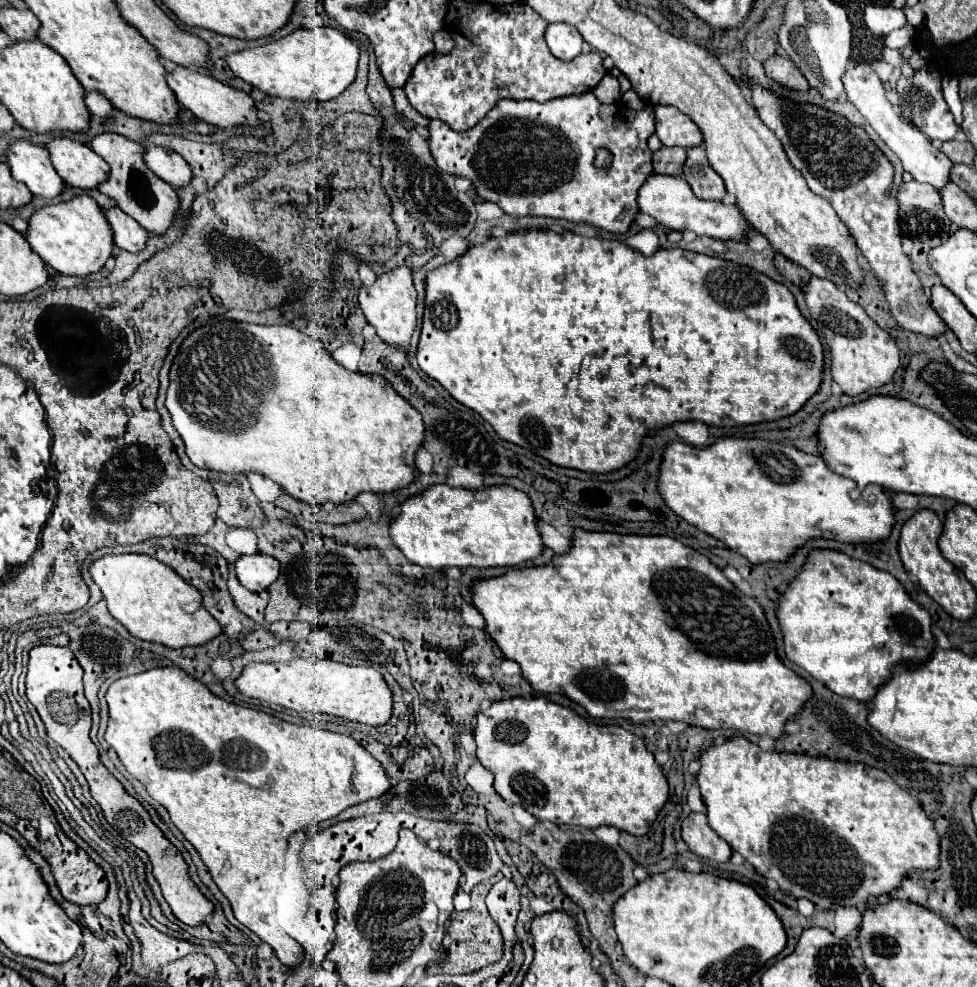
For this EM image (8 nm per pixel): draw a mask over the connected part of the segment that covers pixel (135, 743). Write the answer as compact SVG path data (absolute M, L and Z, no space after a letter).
M158 667L158 669L150 669L150 671L144 671L144 673L138 673L138 675L130 675L130 677L122 677L122 679L118 679L118 681L114 681L112 685L110 685L110 689L108 689L108 693L106 693L106 701L108 701L108 709L110 709L110 719L108 719L108 729L106 729L106 741L108 741L108 745L118 753L118 757L120 757L120 761L122 761L122 765L126 767L126 771L134 777L134 779L138 779L144 787L146 787L146 791L148 791L148 795L154 799L154 801L158 801L162 807L166 807L166 811L170 813L170 819L172 819L172 823L182 831L182 835L194 845L194 849L198 851L198 855L202 857L202 861L204 861L204 865L208 867L208 871L210 871L210 875L212 875L212 879L214 879L214 883L218 885L218 889L224 893L224 897L230 901L230 905L232 905L232 911L234 911L234 917L244 925L244 927L248 927L250 931L254 931L264 943L268 943L272 949L274 949L274 955L280 959L280 963L282 965L286 965L286 967L296 967L300 961L302 961L302 957L304 957L304 949L302 949L302 945L298 943L298 941L294 941L286 931L276 931L276 921L268 915L268 911L264 909L264 907L270 907L270 905L266 905L266 899L262 899L262 895L266 895L268 891L272 891L274 887L278 887L278 881L280 881L280 875L282 875L282 871L284 871L284 853L286 853L286 845L288 845L288 837L292 835L292 833L296 833L296 831L300 831L302 827L308 827L308 825L316 825L316 823L320 823L320 821L324 821L324 819L332 819L332 817L336 817L338 813L342 813L344 809L348 809L348 807L352 807L352 805L356 805L356 803L362 803L362 801L368 801L368 799L376 799L376 797L380 797L382 793L384 793L384 789L388 789L390 787L390 781L388 781L388 777L384 775L384 769L380 767L380 763L358 743L358 741L354 741L352 737L348 737L348 735L338 735L338 733L330 733L330 731L324 731L324 729L318 729L318 727L312 727L312 725L292 725L292 723L286 723L286 721L280 721L280 719L276 719L276 717L272 717L272 715L266 715L266 713L262 713L262 711L256 711L256 709L248 709L248 707L242 707L242 705L236 705L236 703L228 703L228 701L224 701L224 699L220 699L220 697L216 697L216 695L212 695L200 681L196 681L196 679L192 679L192 675L188 675L186 671L180 671L180 669L176 669L176 667Z

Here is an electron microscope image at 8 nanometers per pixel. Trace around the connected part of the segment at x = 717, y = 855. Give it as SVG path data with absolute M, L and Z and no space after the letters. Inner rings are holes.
M690 813L682 821L682 839L686 841L692 853L718 863L728 861L732 851L724 839L720 839L714 831L710 831L704 813Z

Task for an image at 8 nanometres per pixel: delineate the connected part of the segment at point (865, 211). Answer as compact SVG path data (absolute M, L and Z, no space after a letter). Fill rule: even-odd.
M752 85L750 91L760 119L780 139L790 163L804 175L808 187L816 195L824 195L832 203L838 217L850 229L850 235L854 237L870 271L882 283L882 291L890 305L894 321L900 327L926 337L942 333L946 325L930 307L930 301L922 291L920 279L912 271L908 257L904 255L900 245L898 207L892 195L894 169L890 161L868 139L862 127L846 123L846 119L842 119L840 115L812 105L788 103L758 85ZM848 137L850 145L854 145L852 149L858 149L856 155L846 155Z

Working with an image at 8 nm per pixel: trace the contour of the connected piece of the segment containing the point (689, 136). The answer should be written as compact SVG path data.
M654 105L656 135L666 147L696 147L702 143L700 129L676 107Z

